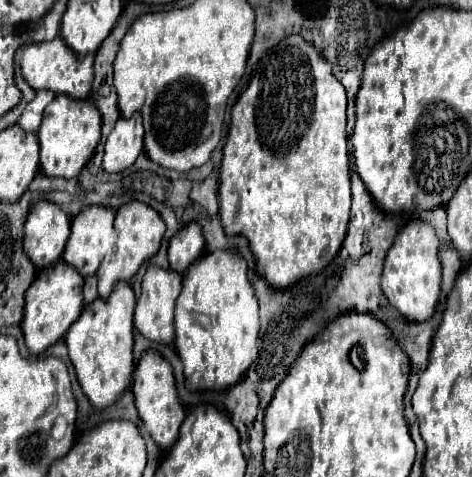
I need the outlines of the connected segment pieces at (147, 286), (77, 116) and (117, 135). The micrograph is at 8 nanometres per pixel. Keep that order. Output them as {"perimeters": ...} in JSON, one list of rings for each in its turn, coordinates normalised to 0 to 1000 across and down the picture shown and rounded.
{"perimeters":[[[[314,556],[305,585],[301,585],[301,610],[297,627],[288,635],[284,652],[284,686],[297,694],[305,706],[322,715],[343,715],[343,719],[364,719],[369,715],[369,673],[364,673],[364,652],[369,652],[369,631],[381,618],[386,606],[386,577],[364,568],[364,564],[339,564],[331,556]]],[[[114,208],[93,229],[93,249],[81,270],[85,296],[85,354],[106,371],[161,371],[182,338],[199,325],[212,300],[212,233],[195,224],[191,208],[161,216],[157,208]]],[[[284,237],[280,245],[254,245],[246,266],[225,291],[216,354],[229,363],[254,363],[271,354],[305,312],[305,266],[301,241]]]]}

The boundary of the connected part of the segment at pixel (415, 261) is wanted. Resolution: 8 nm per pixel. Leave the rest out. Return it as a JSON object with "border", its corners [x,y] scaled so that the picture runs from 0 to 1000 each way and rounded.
{"border":[[[877,459],[852,476],[814,543],[805,602],[831,644],[839,644],[860,669],[903,673],[915,665],[932,623],[932,547],[924,480],[911,468]]]}

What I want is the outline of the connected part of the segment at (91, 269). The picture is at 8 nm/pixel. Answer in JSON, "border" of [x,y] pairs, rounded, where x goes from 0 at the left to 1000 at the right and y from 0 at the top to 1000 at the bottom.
{"border":[[[178,434],[157,459],[153,459],[153,476],[148,476],[148,501],[140,509],[136,522],[136,547],[153,560],[161,560],[169,568],[169,577],[186,581],[178,585],[178,635],[195,635],[208,623],[203,610],[203,581],[199,572],[208,568],[225,522],[237,514],[233,497],[237,497],[237,480],[242,480],[242,451],[246,442],[233,434]]]}

